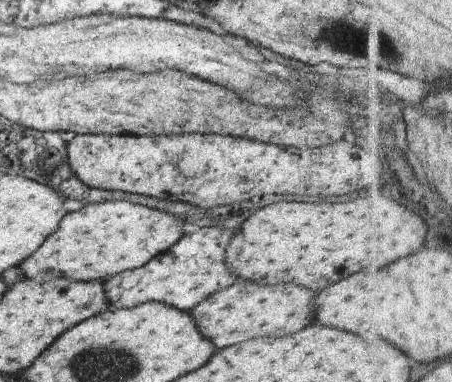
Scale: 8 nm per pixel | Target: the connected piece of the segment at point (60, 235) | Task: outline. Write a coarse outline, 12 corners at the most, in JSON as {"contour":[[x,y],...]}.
{"contour":[[130,201],[86,203],[16,268],[104,281],[185,235]]}

